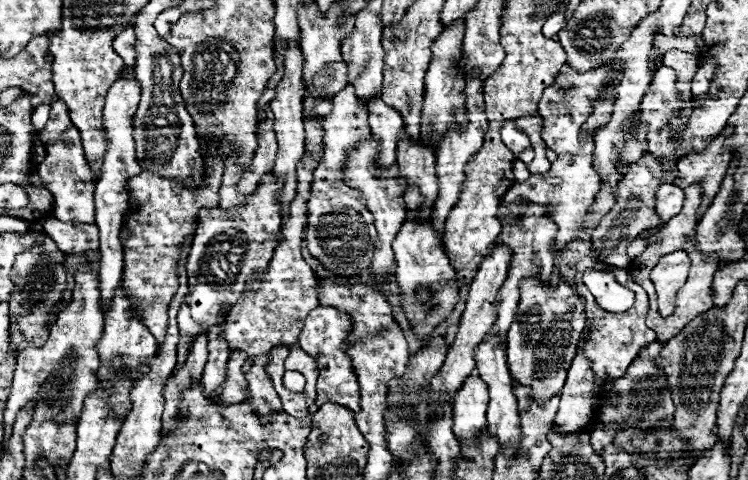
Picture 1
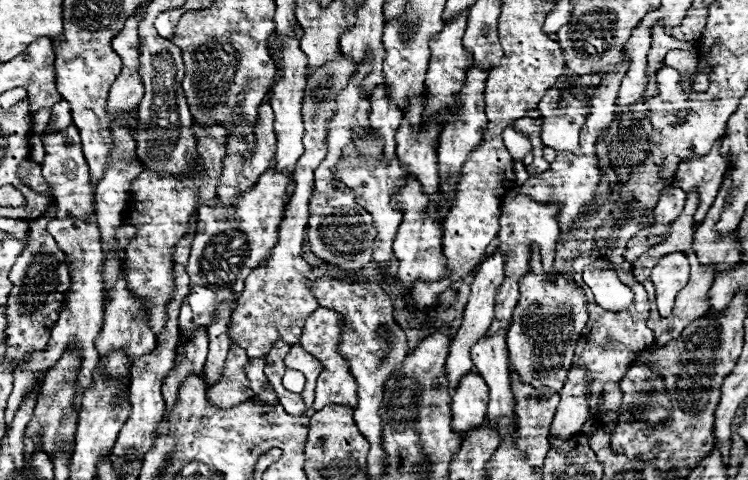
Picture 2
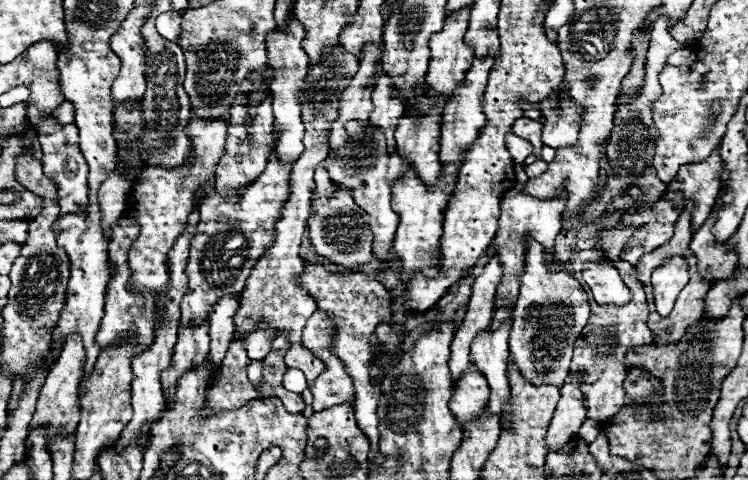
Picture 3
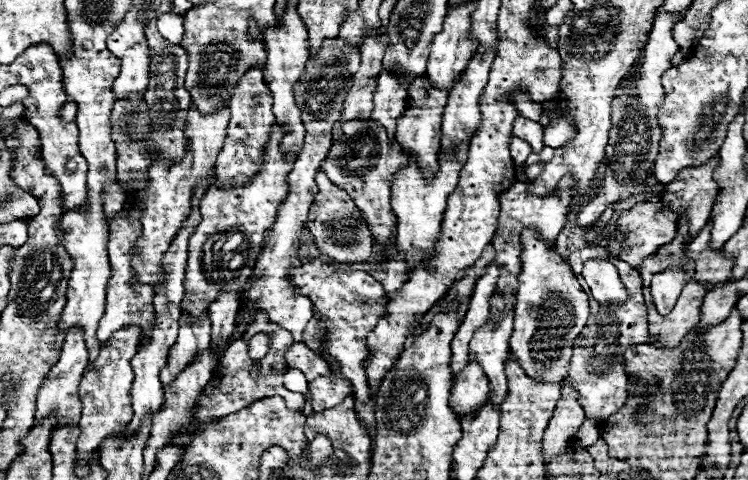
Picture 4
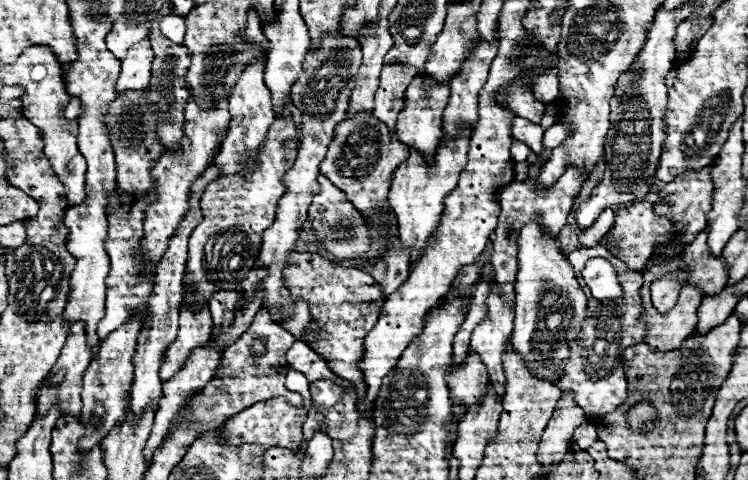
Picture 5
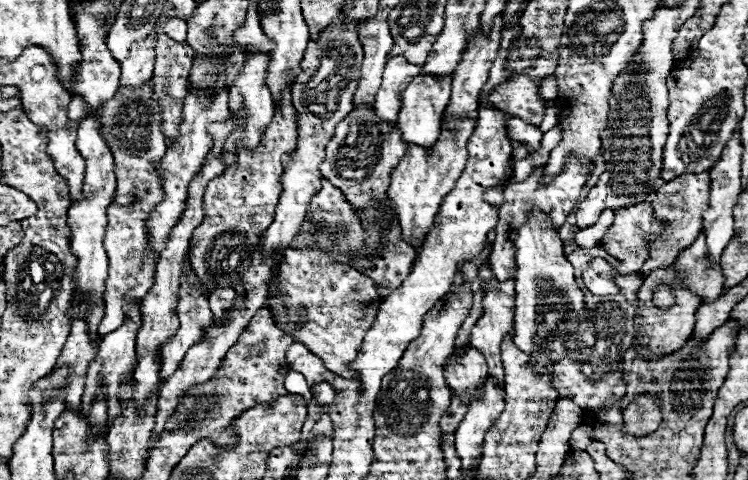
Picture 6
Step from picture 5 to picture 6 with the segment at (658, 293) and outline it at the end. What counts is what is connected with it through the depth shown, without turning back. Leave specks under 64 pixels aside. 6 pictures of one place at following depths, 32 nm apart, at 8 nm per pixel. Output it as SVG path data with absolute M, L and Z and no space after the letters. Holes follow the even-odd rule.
M658 288L654 292L654 304L658 308L670 308L674 304L674 290L672 288Z

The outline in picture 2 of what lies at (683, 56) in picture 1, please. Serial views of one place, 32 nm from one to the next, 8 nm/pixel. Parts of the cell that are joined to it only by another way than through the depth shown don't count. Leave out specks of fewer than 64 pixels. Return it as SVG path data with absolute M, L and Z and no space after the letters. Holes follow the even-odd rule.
M672 50L666 54L666 66L676 68L682 76L690 76L696 70L698 54L690 50Z

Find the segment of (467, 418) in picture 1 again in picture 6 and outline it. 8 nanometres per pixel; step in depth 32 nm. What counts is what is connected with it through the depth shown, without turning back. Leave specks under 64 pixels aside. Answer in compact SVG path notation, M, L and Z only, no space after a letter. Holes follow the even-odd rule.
M468 344L464 352L452 354L446 364L446 380L454 394L468 394L474 396L476 388L484 384L488 368L484 368L484 356Z

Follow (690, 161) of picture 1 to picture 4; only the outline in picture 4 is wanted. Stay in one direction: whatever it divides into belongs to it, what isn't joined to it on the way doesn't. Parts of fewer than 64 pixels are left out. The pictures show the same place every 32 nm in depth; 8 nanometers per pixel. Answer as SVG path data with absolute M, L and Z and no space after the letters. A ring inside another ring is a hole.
M714 156L708 164L698 168L684 168L676 180L664 186L660 200L664 204L672 204L670 210L676 212L676 218L688 220L688 242L704 228L708 222L708 214L712 210L718 186L712 178L712 170L718 166L718 156Z

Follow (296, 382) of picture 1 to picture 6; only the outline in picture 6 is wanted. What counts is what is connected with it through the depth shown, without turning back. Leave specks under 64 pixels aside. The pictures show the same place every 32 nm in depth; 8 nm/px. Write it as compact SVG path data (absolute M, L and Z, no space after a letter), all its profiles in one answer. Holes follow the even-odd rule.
M292 370L286 374L286 390L288 390L290 394L300 394L300 396L304 396L306 402L310 402L310 398L312 398L310 386L306 384L304 376L300 376L298 372L292 372Z

